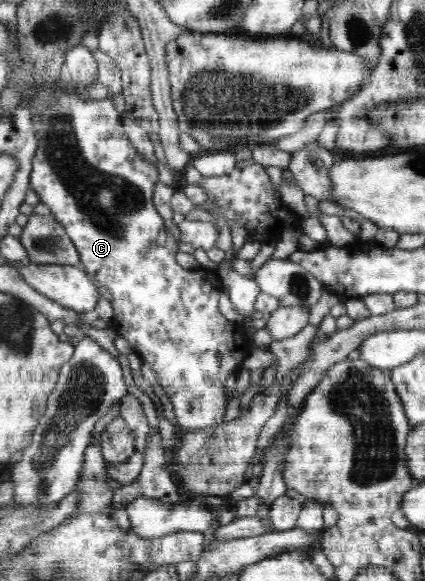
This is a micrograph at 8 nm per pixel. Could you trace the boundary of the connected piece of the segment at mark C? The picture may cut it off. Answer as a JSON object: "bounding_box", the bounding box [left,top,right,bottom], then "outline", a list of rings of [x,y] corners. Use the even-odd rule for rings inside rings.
{"bounding_box":[18,79,249,430],"outline":[[[51,79],[35,83],[18,96],[18,104],[33,104],[31,125],[37,132],[30,187],[66,229],[78,250],[80,266],[89,274],[89,279],[109,289],[113,297],[113,319],[119,324],[117,332],[131,344],[142,361],[153,368],[173,404],[179,430],[215,427],[223,423],[226,413],[227,377],[236,372],[248,356],[249,342],[243,332],[236,332],[235,323],[221,314],[217,306],[220,290],[209,282],[205,270],[185,269],[177,264],[177,242],[165,228],[164,219],[152,200],[158,182],[156,165],[143,158],[129,142],[112,97],[90,99],[85,91],[76,89],[72,81],[64,91],[60,87],[64,81]]]}

